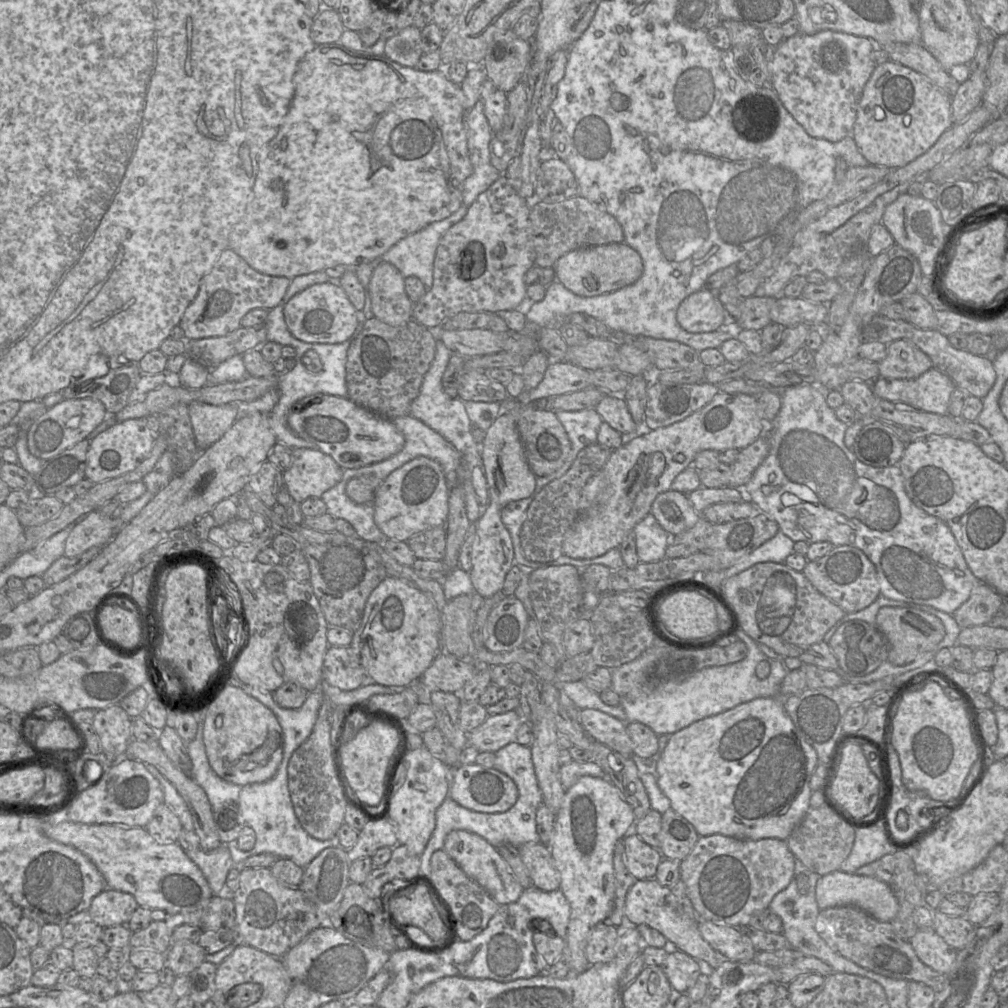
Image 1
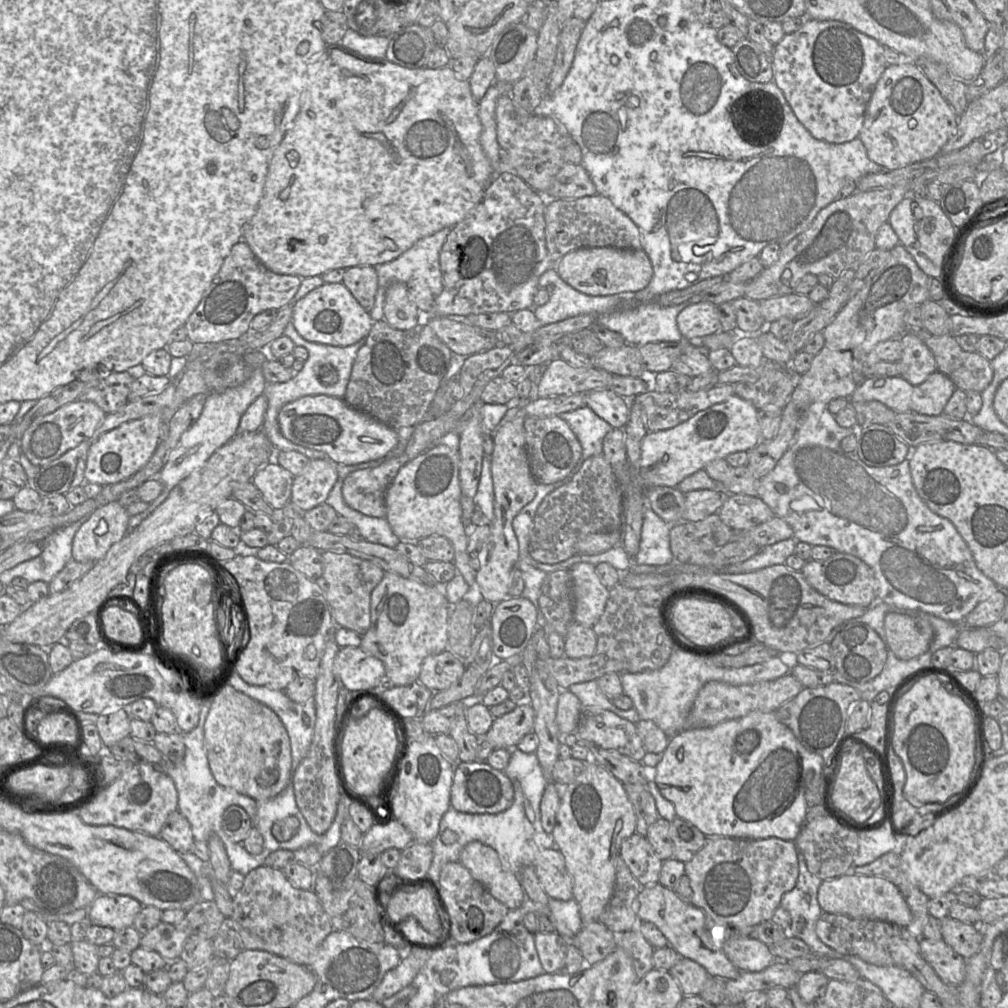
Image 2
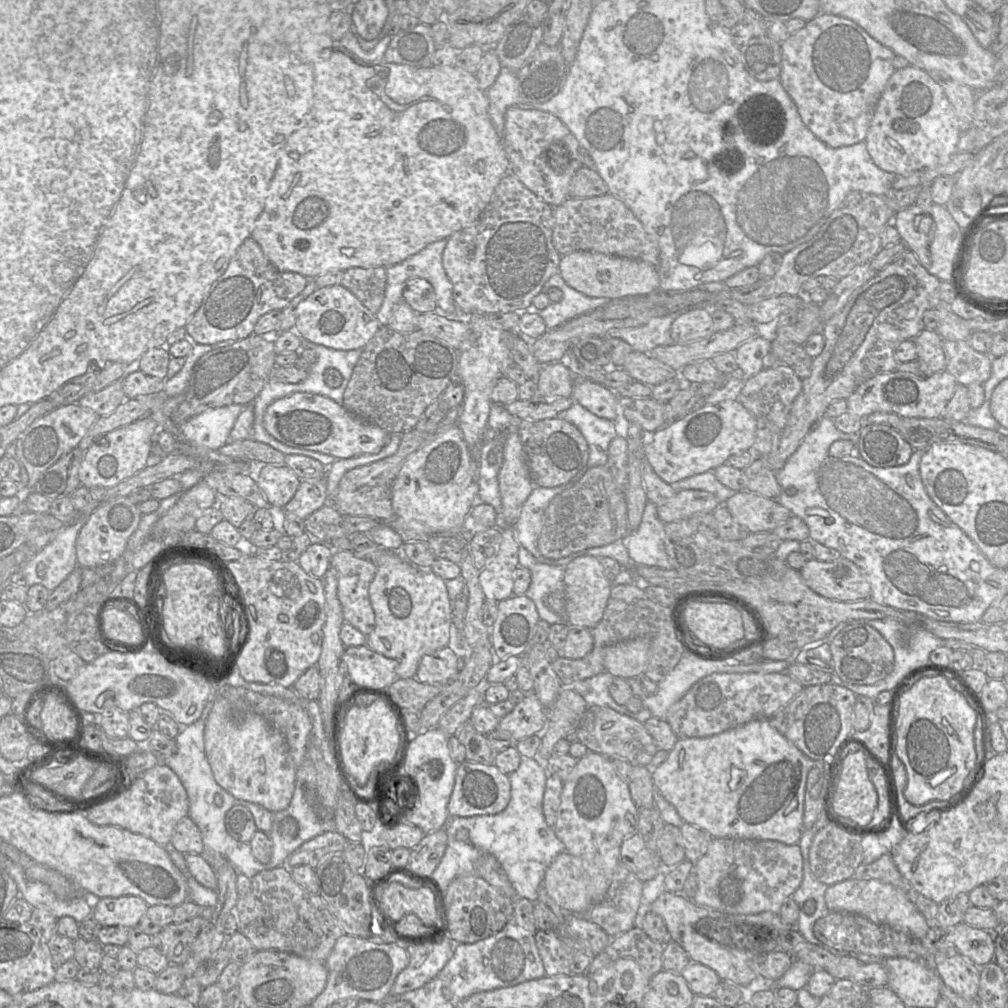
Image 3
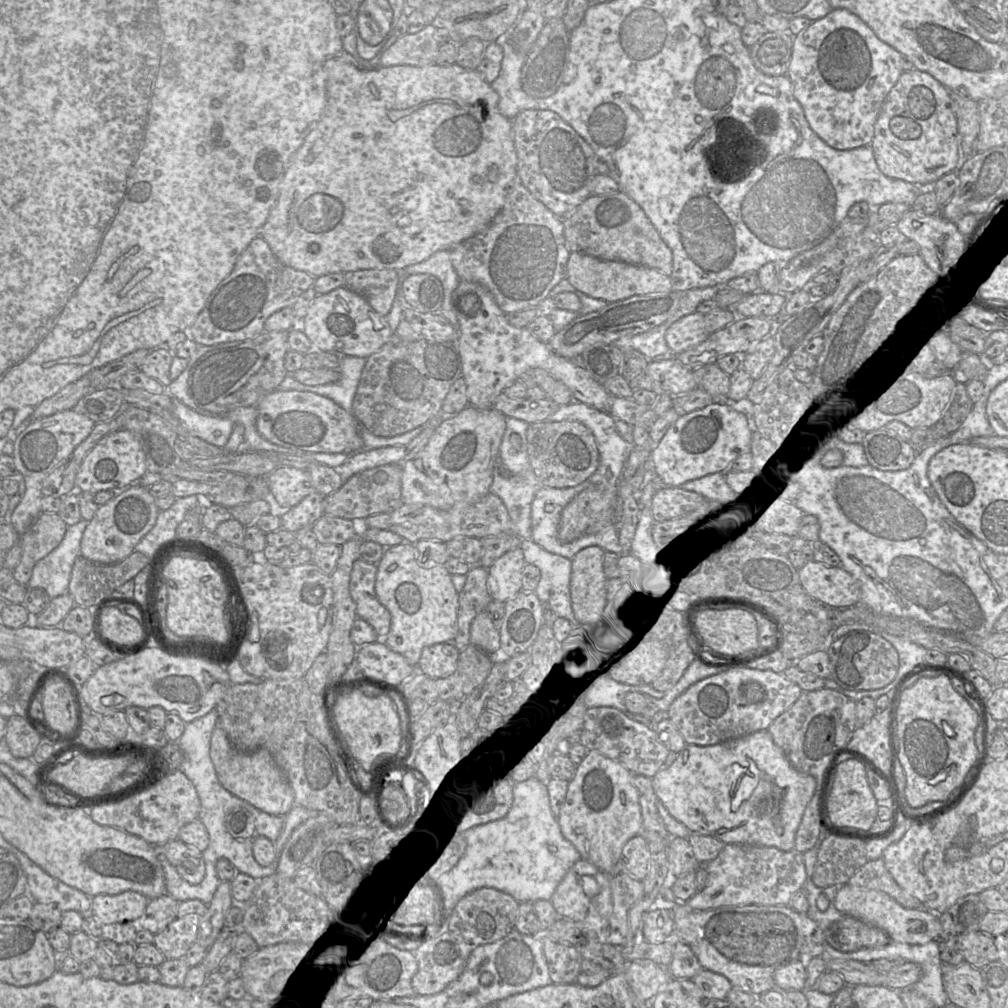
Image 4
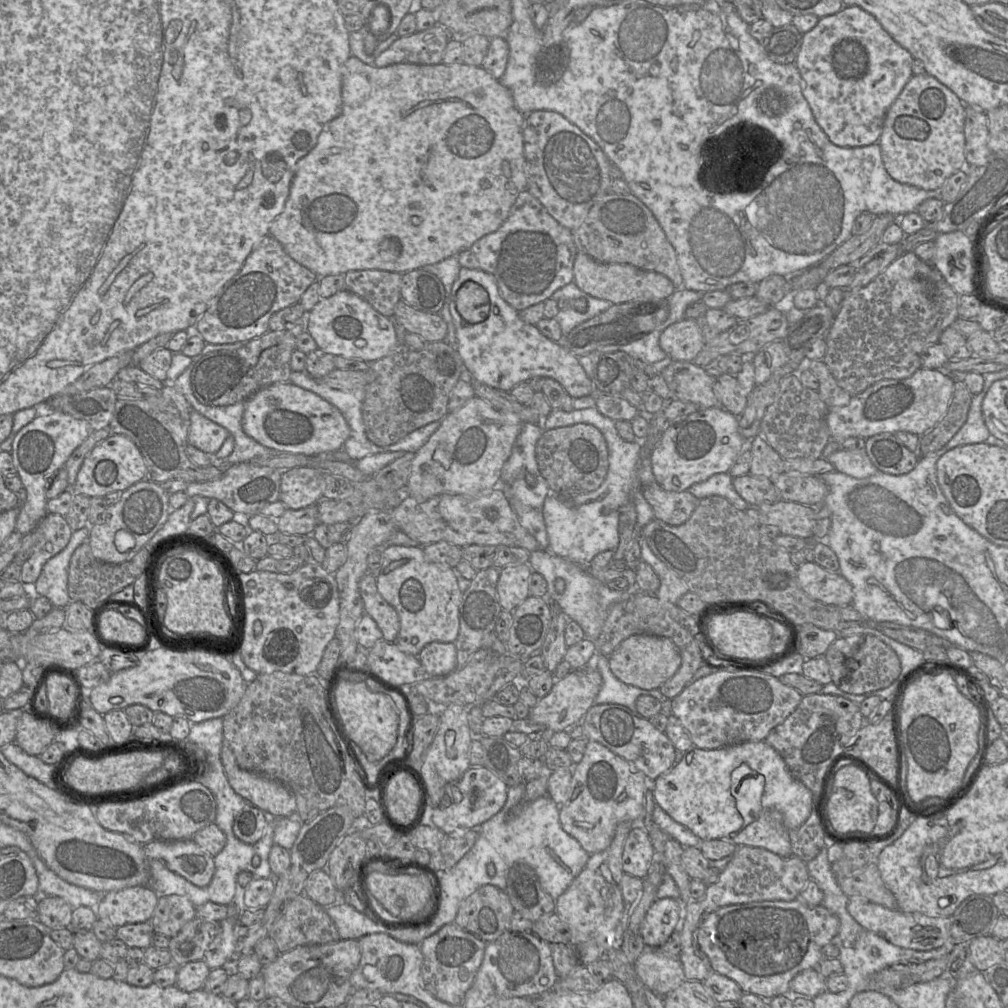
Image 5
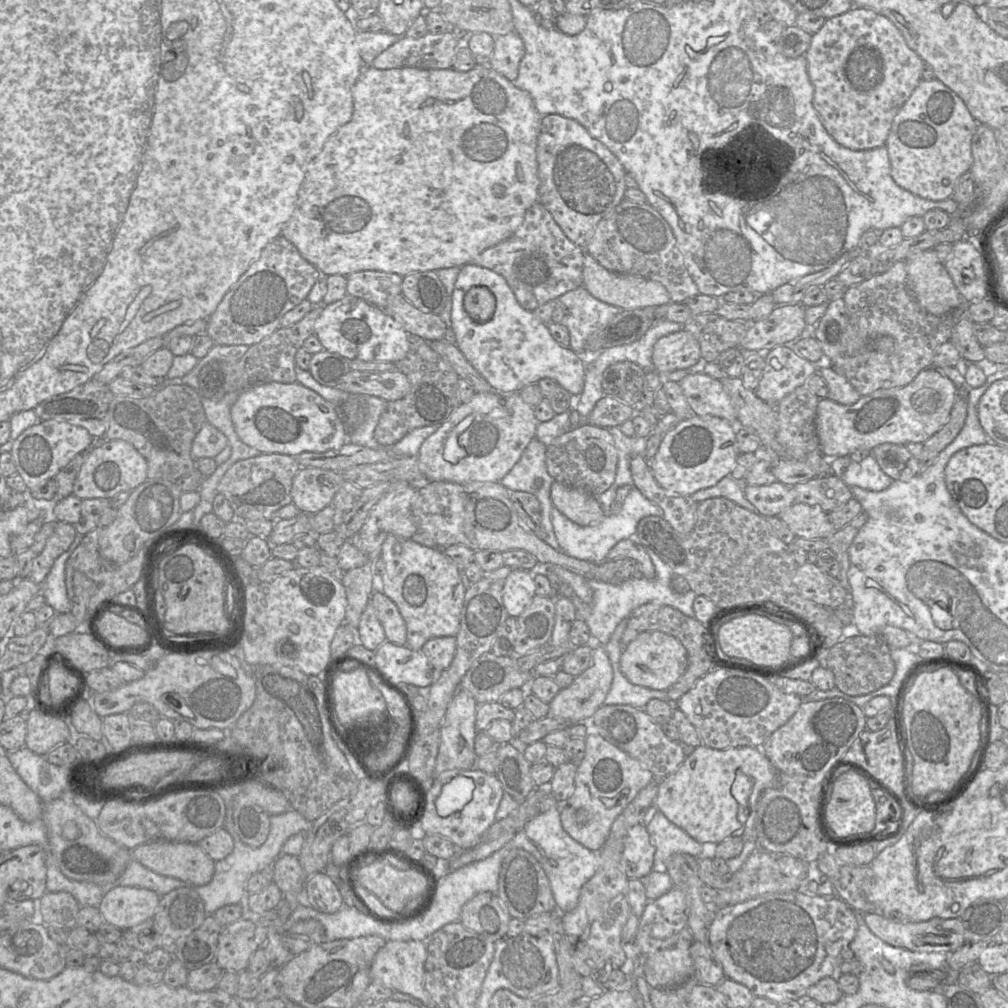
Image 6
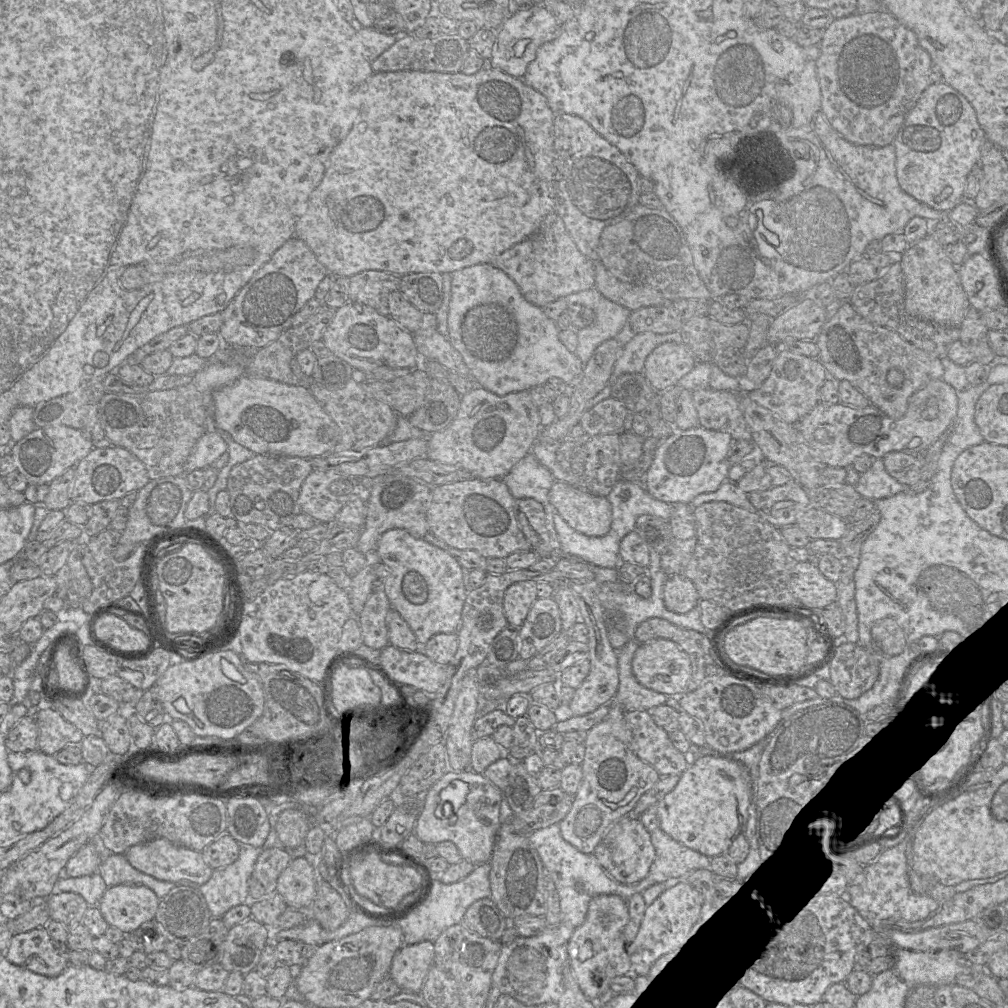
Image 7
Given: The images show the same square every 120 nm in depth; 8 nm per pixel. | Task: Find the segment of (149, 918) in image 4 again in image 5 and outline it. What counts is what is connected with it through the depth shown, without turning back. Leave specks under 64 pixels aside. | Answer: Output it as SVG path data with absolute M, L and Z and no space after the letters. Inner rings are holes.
M160 895L149 922L155 933L172 938L196 915L197 908L186 896Z

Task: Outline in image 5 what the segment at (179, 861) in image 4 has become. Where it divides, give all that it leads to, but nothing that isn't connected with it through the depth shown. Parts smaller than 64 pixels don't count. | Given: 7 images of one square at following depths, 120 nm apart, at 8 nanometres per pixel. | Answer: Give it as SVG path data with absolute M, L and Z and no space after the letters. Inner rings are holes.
M192 839L155 840L140 844L148 859L162 862L192 884L205 887L210 884L214 872L214 857Z

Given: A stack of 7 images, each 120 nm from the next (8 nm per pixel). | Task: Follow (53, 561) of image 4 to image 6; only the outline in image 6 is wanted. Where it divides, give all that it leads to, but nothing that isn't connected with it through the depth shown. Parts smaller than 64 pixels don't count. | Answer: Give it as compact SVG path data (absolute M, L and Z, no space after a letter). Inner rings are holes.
M76 535L67 551L54 561L46 579L41 585L41 593L45 598L46 604L50 605L56 614L65 614L71 611L65 583L66 562L78 547L82 537L82 535Z

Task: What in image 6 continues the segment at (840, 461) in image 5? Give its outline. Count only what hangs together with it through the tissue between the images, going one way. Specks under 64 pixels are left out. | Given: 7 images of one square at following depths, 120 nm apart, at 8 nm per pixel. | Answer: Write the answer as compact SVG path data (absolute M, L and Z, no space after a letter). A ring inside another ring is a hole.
M871 454L859 463L851 461L841 479L849 487L870 491L882 491L893 482L893 479L881 470Z

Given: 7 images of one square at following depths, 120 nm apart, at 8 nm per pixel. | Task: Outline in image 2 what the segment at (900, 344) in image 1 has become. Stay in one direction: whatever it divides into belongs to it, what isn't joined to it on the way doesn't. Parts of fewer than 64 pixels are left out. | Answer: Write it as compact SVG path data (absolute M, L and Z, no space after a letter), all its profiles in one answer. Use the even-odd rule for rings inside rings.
M907 330L899 338L902 344L901 377L912 385L919 385L937 370L934 355L915 333Z

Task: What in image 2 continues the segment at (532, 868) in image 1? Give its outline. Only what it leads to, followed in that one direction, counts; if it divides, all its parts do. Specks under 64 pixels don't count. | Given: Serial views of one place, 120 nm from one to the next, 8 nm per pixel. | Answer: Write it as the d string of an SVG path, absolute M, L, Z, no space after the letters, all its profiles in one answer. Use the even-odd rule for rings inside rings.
M556 848L541 851L534 863L539 883L549 898L567 901L573 899L573 882L562 853Z

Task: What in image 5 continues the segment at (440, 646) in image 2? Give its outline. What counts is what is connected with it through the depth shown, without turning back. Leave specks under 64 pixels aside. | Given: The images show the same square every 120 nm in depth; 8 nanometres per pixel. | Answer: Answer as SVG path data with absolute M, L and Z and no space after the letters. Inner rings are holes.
M385 545L376 582L379 594L398 614L400 631L395 644L399 649L418 656L429 643L455 643L460 630L459 612L463 593L458 587L454 568L429 561L423 547Z

